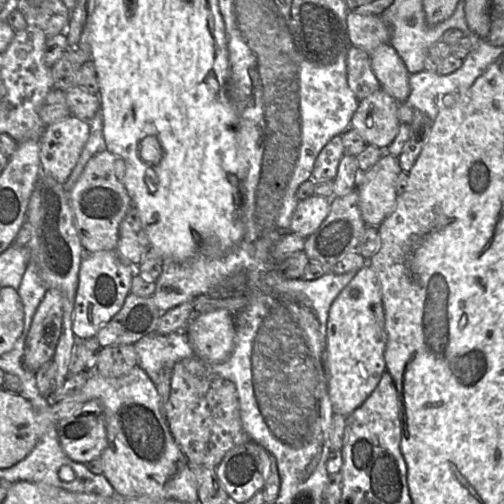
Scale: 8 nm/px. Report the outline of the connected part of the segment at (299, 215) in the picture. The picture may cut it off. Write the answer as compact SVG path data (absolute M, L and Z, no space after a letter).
M313 195L298 202L290 223L291 233L304 238L312 234L327 217L331 199Z

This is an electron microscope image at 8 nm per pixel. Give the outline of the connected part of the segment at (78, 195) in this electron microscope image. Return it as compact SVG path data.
M107 149L92 156L69 193L69 203L75 217L76 228L86 253L116 250L120 223L132 206L132 200L125 186L116 177L116 157Z

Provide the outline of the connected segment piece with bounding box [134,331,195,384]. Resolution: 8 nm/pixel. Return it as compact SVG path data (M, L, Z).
M184 331L163 335L153 332L134 344L138 364L155 384L160 372L169 371L176 362L195 357Z

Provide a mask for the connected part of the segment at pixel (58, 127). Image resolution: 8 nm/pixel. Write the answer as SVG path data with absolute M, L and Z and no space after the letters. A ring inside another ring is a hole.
M74 115L47 124L39 139L41 171L64 184L90 136L90 121Z

